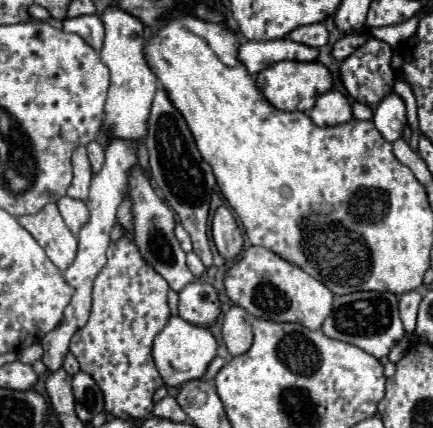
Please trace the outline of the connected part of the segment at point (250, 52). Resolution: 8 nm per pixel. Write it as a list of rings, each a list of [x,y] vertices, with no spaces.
[[[290,38],[266,40],[266,42],[244,42],[238,52],[240,62],[246,64],[248,72],[256,76],[264,68],[282,62],[282,60],[298,60],[298,62],[314,62],[318,58],[318,50],[306,44],[298,44]]]

